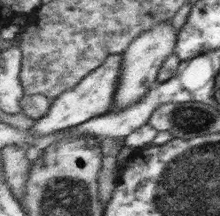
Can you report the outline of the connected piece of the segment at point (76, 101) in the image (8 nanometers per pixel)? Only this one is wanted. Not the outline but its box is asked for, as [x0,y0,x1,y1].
[30,54,124,135]

